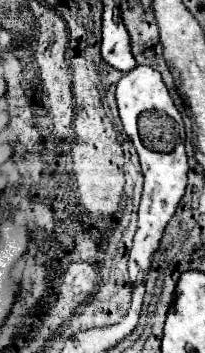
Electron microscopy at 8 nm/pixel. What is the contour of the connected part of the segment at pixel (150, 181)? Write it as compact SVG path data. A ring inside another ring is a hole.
M138 65L130 73L124 73L116 85L116 101L124 131L138 151L144 173L144 189L138 207L138 229L128 259L128 273L132 275L132 285L134 285L132 299L134 303L138 303L134 307L140 307L144 297L144 277L146 271L150 269L152 253L158 249L162 231L166 223L172 219L178 201L182 199L186 189L186 175L188 175L188 159L184 151L186 133L180 111L174 107L160 73L154 71L152 67Z

